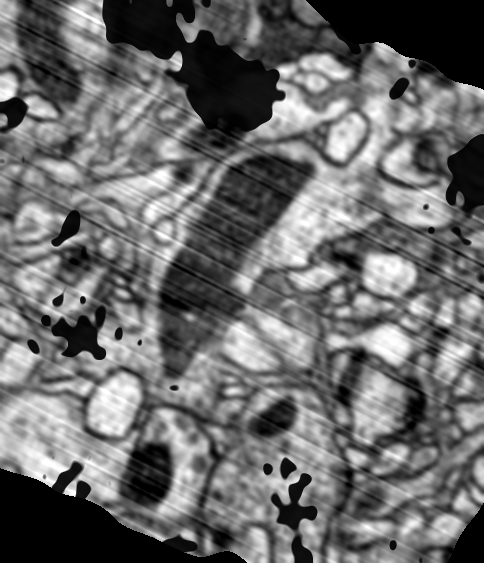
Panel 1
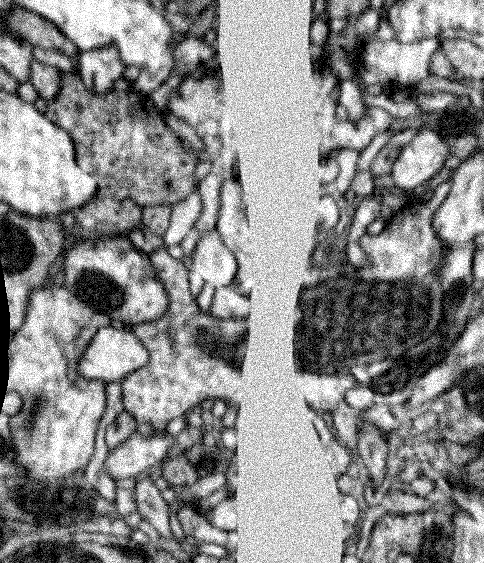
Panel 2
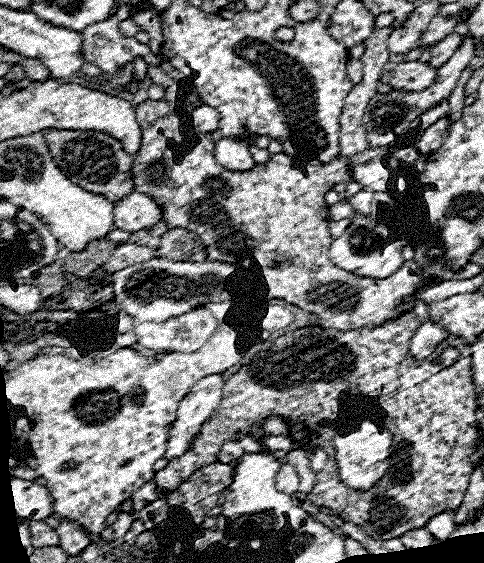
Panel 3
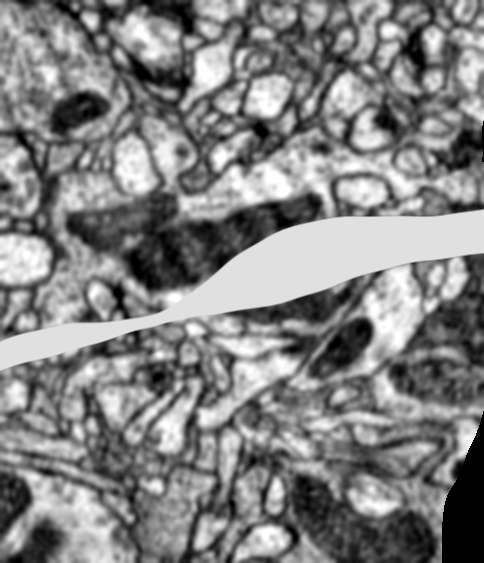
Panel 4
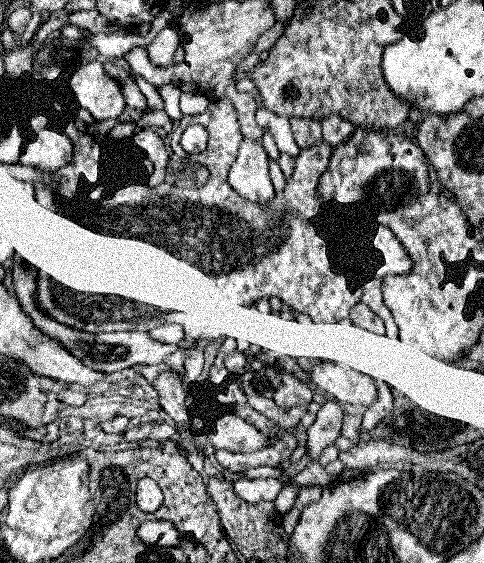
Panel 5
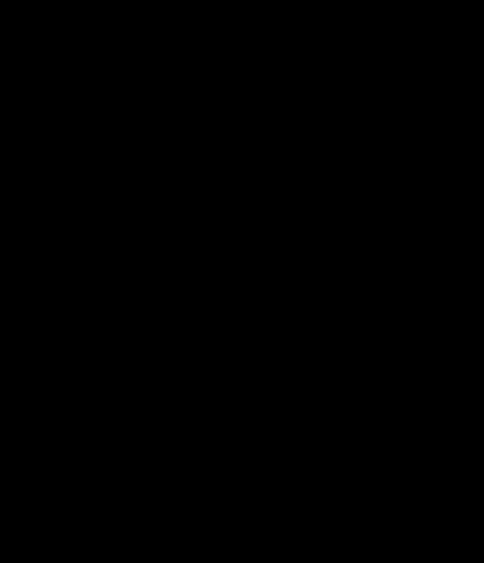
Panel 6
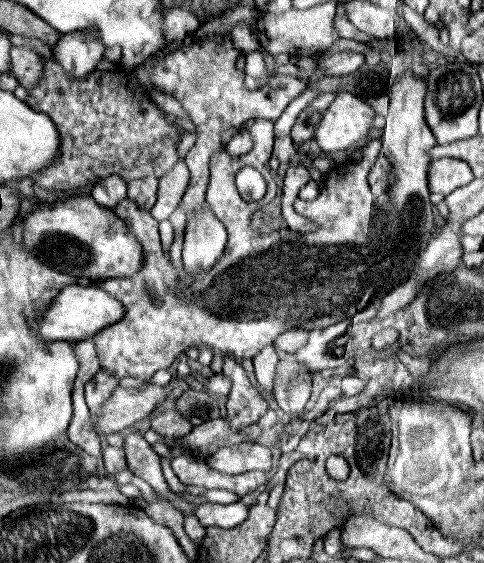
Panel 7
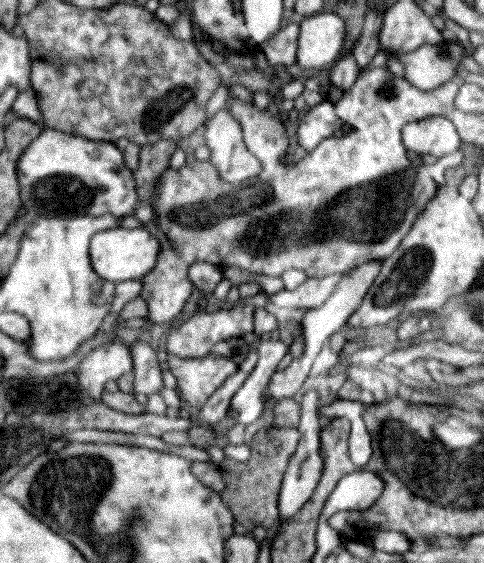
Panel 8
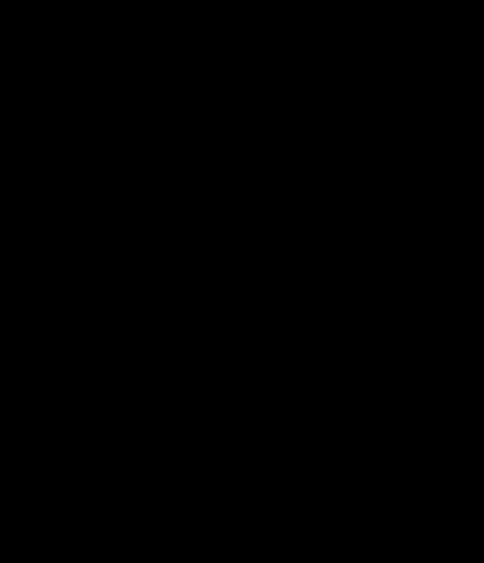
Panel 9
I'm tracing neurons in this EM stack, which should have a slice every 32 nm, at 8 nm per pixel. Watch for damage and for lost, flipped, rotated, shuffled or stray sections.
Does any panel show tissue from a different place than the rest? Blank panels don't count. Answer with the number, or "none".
3

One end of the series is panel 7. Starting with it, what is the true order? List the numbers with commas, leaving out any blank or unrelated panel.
7, 2, 5, 1, 4, 8

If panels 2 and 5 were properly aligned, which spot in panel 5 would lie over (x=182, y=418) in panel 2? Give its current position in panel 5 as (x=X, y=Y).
(x=299, y=314)

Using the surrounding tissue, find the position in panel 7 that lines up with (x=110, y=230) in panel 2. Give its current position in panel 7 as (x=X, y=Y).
(x=69, y=188)

